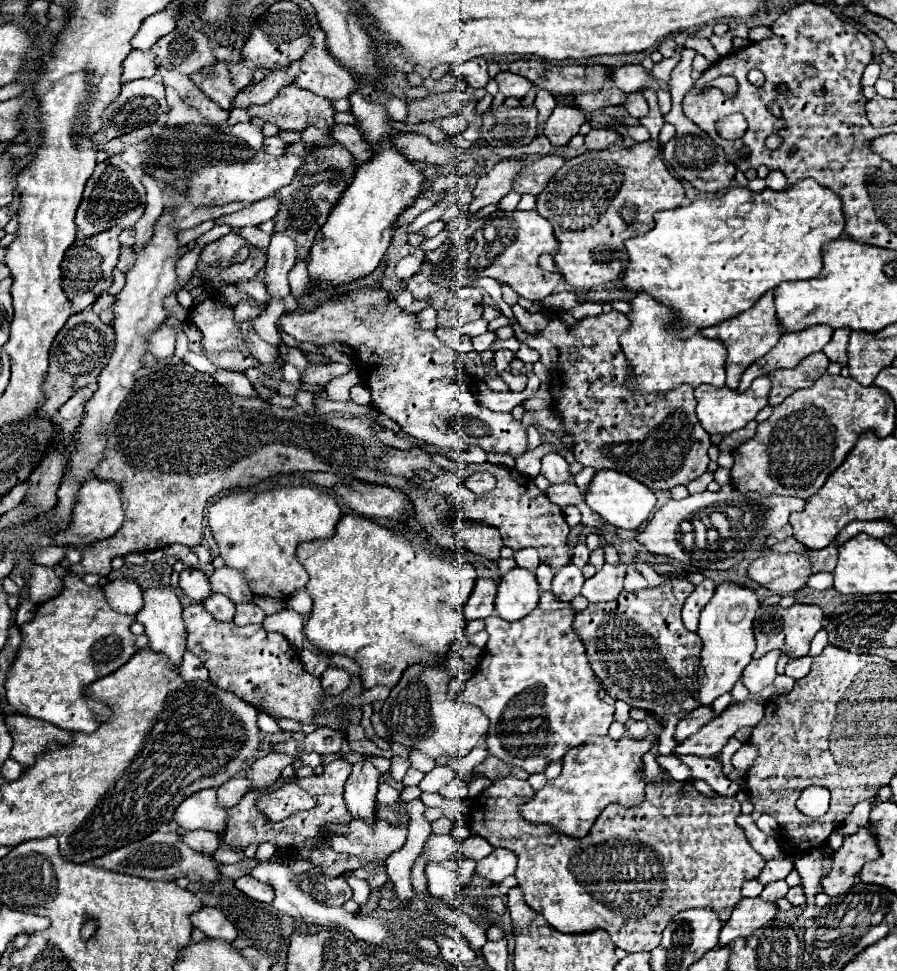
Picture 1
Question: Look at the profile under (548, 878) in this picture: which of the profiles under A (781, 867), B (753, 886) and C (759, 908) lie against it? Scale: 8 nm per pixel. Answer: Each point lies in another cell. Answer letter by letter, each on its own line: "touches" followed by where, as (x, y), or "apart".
A: touches (761, 870)
B: touches (743, 884)
C: touches (733, 909)

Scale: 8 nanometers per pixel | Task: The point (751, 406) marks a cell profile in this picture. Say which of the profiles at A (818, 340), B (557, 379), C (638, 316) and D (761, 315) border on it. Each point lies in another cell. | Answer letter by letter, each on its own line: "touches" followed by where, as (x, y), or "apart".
A: touches (751, 384)
B: touches (696, 415)
C: touches (709, 385)
D: touches (729, 387)

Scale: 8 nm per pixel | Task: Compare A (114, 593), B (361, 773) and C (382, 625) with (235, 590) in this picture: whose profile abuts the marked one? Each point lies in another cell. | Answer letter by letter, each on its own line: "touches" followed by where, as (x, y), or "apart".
A: apart
B: apart
C: apart

